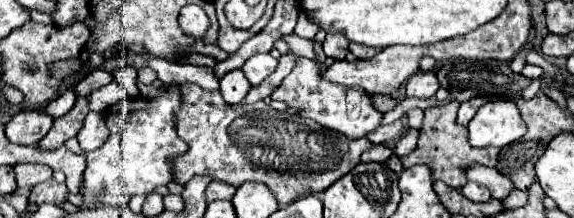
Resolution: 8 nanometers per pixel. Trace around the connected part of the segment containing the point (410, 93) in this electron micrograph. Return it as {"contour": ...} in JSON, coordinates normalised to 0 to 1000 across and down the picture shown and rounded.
{"contour":[[[726,326],[709,372],[709,445],[754,445],[765,408],[765,372],[754,326]]]}

